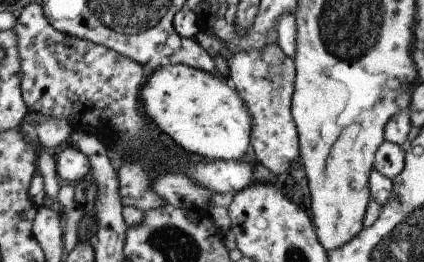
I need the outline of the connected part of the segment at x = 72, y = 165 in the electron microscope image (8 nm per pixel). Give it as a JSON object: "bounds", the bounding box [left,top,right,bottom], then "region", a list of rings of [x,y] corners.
{"bounds":[54,144,91,181],"region":[[[67,144],[54,153],[60,178],[66,181],[80,181],[90,177],[91,163],[84,152]]]}

